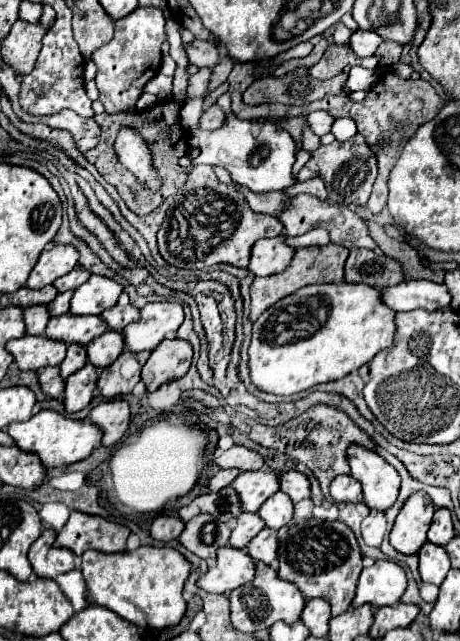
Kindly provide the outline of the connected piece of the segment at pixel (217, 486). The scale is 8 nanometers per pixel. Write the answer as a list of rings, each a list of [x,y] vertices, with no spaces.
[[[220,469],[210,481],[208,481],[208,491],[220,491],[224,487],[228,487],[236,477],[238,477],[238,469]]]

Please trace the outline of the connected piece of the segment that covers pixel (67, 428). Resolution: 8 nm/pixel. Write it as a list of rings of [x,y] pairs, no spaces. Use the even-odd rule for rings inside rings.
[[[40,411],[24,423],[8,425],[6,433],[14,439],[18,449],[36,453],[40,457],[42,465],[48,469],[50,467],[68,467],[72,463],[86,459],[100,445],[100,439],[102,439],[102,431],[96,425],[92,425],[88,421],[68,419],[56,411]]]

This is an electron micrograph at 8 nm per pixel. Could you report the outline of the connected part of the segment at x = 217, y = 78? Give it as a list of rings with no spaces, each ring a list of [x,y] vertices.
[[[222,55],[222,63],[220,63],[220,65],[216,65],[216,67],[212,69],[212,77],[210,77],[210,85],[208,85],[206,93],[204,93],[204,97],[206,97],[208,93],[212,93],[212,89],[220,87],[220,85],[222,85],[222,83],[224,83],[224,81],[228,79],[230,71],[232,71],[232,59],[230,59],[228,55]]]

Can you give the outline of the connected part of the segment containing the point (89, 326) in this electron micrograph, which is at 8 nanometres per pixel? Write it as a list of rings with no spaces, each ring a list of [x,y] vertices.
[[[70,313],[62,317],[52,317],[46,327],[46,337],[54,341],[66,341],[66,345],[88,345],[92,339],[100,337],[106,331],[106,323],[100,317],[74,317]]]

